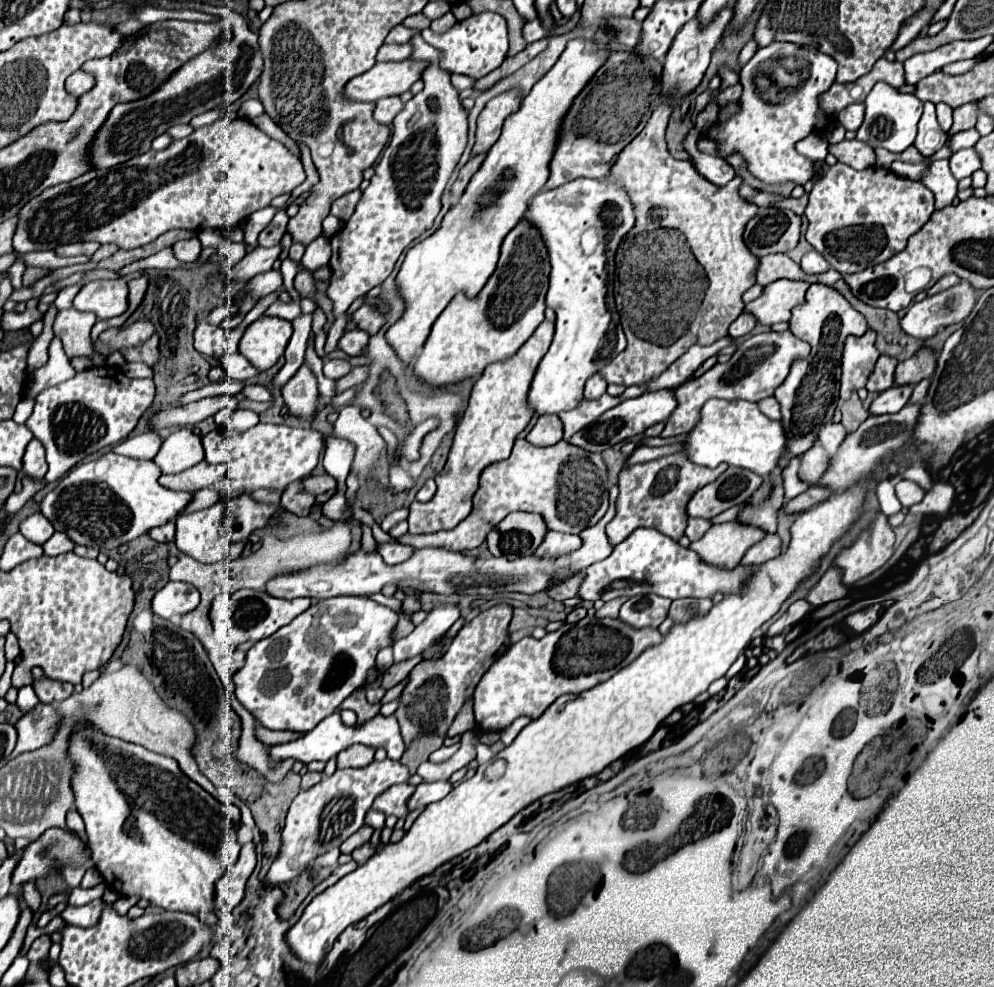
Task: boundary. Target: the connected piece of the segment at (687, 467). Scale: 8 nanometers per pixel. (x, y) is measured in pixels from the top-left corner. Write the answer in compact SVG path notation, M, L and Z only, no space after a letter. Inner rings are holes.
M670 454L646 464L636 464L620 472L620 494L616 502L616 516L608 522L606 534L610 544L616 546L626 540L636 528L656 528L658 532L670 536L672 540L680 540L688 526L686 504L694 496L696 490L714 482L728 466L722 464L710 469L704 466L694 466L694 462L686 462L686 454Z

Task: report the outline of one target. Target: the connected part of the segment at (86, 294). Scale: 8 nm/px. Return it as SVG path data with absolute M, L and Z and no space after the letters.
M128 278L94 280L80 288L74 298L74 308L80 312L94 312L100 320L114 318L126 310L128 304Z

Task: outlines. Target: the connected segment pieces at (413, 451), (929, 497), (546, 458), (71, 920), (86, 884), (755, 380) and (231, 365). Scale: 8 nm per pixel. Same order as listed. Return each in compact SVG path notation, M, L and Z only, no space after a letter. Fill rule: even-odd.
M426 420L426 422L418 424L418 426L408 434L408 438L406 438L404 446L402 446L402 452L404 452L404 456L406 456L408 460L416 460L416 458L418 458L418 446L420 446L422 436L428 434L428 432L434 430L434 428L436 428L436 420Z
M934 480L932 488L926 492L924 500L910 506L910 512L914 514L938 514L944 516L954 500L954 488L948 480Z
M516 438L510 458L502 462L494 462L494 466L486 466L480 474L480 486L474 494L474 506L468 518L464 518L450 532L434 532L412 536L404 534L398 538L402 544L410 544L414 548L434 546L454 552L464 552L468 548L478 548L486 534L510 512L524 510L542 514L552 530L578 534L584 528L596 524L608 510L608 474L600 454L590 454L580 446L574 446L566 440L558 444L538 448L526 442L524 438ZM604 500L604 510L598 510Z
M98 898L98 900L90 902L90 904L86 904L86 906L78 906L78 908L76 906L66 906L60 916L68 924L74 924L74 926L94 926L94 924L98 924L100 914L102 914L102 910L106 906L108 904Z
M92 866L92 868L88 868L86 870L86 874L84 874L84 878L82 878L82 888L92 888L92 886L96 886L96 884L100 884L102 882L102 876L98 874L98 870Z
M764 332L746 338L738 350L732 354L732 358L724 364L712 366L708 372L704 372L698 378L692 378L684 382L680 388L676 388L676 400L678 408L670 414L666 420L666 428L660 436L678 436L684 432L690 432L690 426L698 422L698 412L702 410L704 402L710 398L722 398L722 400L748 400L748 402L760 402L762 398L768 398L774 394L774 390L786 380L786 374L790 372L790 366L798 358L808 358L810 344L794 338L794 334L786 332Z
M226 354L222 358L222 368L226 370L228 378L232 378L232 380L246 380L246 378L252 378L258 374L254 370L254 366L250 366L248 358L242 354Z

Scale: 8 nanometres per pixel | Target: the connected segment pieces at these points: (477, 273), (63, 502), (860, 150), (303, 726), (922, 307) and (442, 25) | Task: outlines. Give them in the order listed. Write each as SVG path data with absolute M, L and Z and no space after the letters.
M570 40L550 72L546 72L522 100L520 110L508 116L502 136L490 148L484 164L472 176L458 204L448 210L440 228L406 252L404 264L396 276L404 314L386 330L386 340L404 366L410 366L416 350L426 342L436 316L458 292L464 292L466 298L474 298L484 288L496 268L504 236L520 222L530 200L548 180L548 164L564 114L608 54L604 44L596 44L592 54L584 54L584 40Z
M108 452L98 460L74 466L68 486L56 486L40 504L40 512L58 532L66 532L76 544L94 548L118 548L154 526L176 518L192 500L190 492L174 492L158 484L160 468L152 460L128 458Z
M842 140L838 144L830 144L828 152L852 168L868 168L876 164L876 154L870 146L858 140Z
M336 596L322 600L322 608L308 608L294 624L284 626L278 634L256 642L248 654L246 664L236 674L236 696L252 716L270 730L296 730L310 732L320 720L336 712L346 696L364 684L366 672L376 664L380 648L390 644L390 632L398 622L398 614L370 598Z
M960 282L922 302L914 302L900 320L902 330L914 338L930 338L940 328L962 322L972 312L976 296L976 290L968 282Z
M451 11L447 12L444 16L431 22L430 28L434 32L447 31L457 22L455 16Z

